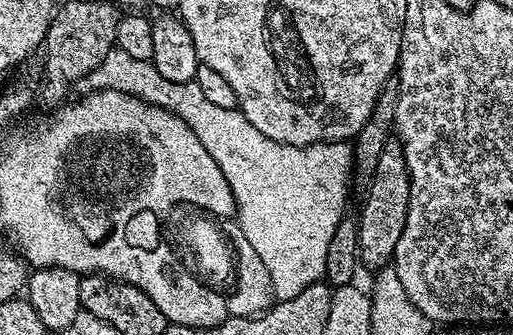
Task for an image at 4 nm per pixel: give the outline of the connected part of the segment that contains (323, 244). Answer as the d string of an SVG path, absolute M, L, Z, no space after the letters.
M116 48L107 52L103 64L99 64L95 71L96 78L96 89L118 90L142 98L152 106L164 106L183 119L191 132L195 132L195 136L199 136L199 144L203 144L205 151L215 160L231 188L235 222L241 226L248 243L259 252L270 276L274 299L299 296L299 292L303 292L303 288L312 282L322 281L331 236L335 236L335 228L347 212L345 196L349 192L349 180L351 182L351 173L354 171L353 148L348 141L316 142L310 146L279 144L263 136L263 132L259 132L259 128L255 128L255 124L251 124L251 120L247 120L247 116L243 116L240 110L219 108L211 104L211 100L203 96L203 88L199 88L196 81L175 84L171 80L163 80L152 61L135 60L135 56L127 56L127 52Z

